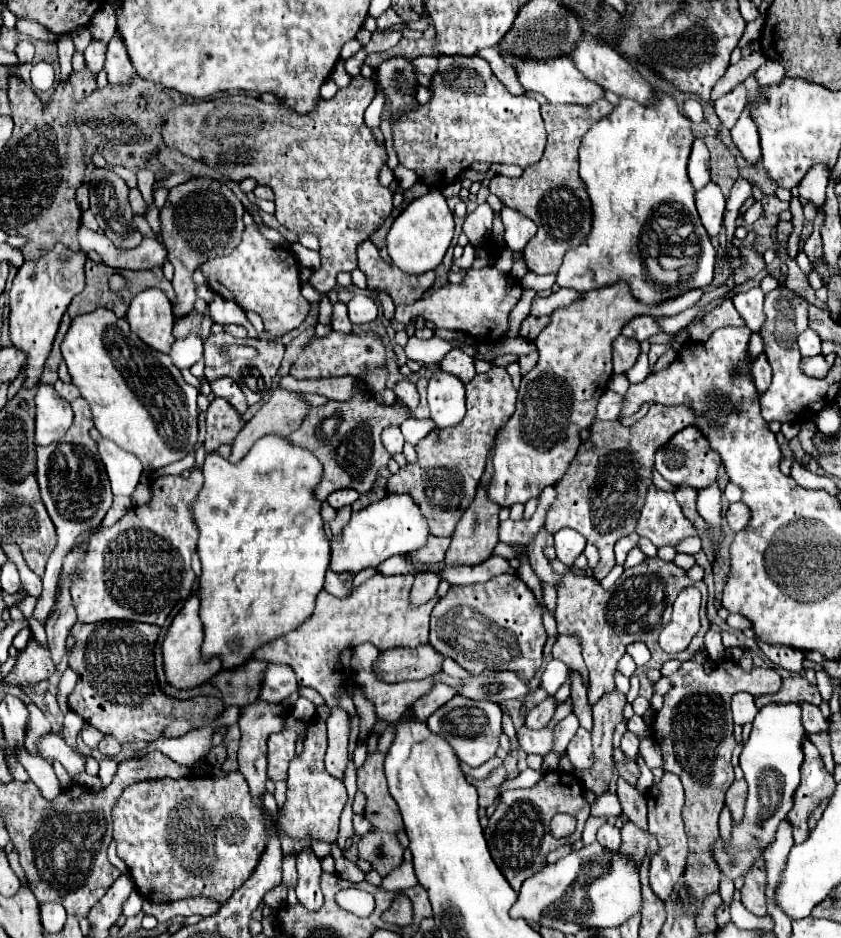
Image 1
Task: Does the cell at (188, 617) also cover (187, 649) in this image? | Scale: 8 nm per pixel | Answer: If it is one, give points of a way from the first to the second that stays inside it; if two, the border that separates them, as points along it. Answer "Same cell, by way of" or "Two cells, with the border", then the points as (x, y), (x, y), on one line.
Same cell, by way of (192, 634)

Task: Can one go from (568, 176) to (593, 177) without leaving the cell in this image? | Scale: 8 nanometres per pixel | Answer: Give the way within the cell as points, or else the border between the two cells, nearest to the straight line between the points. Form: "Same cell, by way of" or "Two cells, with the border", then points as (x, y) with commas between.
Two cells, with the border (590, 232), (592, 230), (593, 205), (590, 201), (586, 184), (582, 181), (579, 174), (579, 148), (581, 147), (582, 137), (596, 123)

